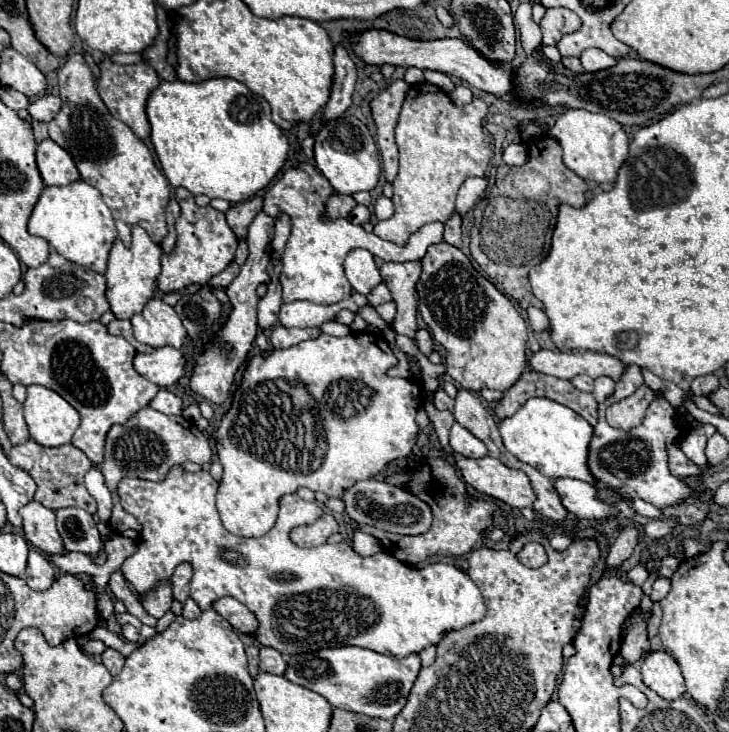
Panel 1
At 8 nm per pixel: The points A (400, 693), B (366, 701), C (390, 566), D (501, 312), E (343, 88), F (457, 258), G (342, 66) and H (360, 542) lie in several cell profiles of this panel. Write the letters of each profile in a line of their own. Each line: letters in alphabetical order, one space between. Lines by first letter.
A B
C
D F
E G
H

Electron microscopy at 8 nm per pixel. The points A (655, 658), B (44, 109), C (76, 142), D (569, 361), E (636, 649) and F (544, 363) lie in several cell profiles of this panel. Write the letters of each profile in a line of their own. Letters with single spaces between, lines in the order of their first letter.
A
B
C
D F
E

